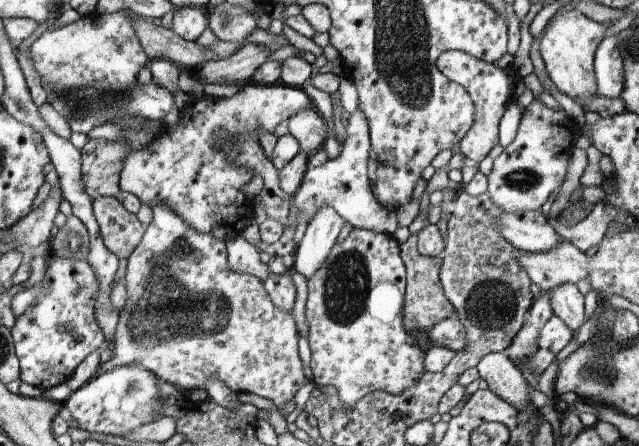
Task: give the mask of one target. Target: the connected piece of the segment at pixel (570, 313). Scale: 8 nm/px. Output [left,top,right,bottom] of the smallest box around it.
[549,283,585,331]

